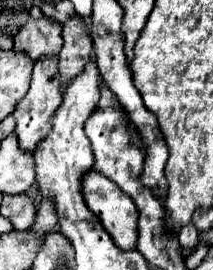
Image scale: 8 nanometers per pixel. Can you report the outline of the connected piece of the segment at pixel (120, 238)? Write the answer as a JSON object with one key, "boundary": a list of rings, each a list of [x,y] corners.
{"boundary":[[[95,170],[85,174],[83,194],[85,194],[87,206],[99,216],[103,228],[109,232],[113,242],[123,250],[133,250],[135,242],[137,242],[137,220],[139,220],[139,210],[135,210],[135,202],[131,202],[131,198],[127,194],[123,194],[123,190],[119,190],[119,186],[115,186],[115,182],[111,182],[109,178],[105,178],[103,174],[99,174]]]}

